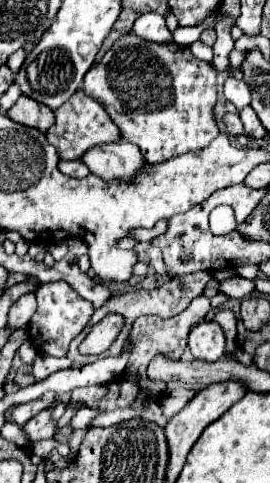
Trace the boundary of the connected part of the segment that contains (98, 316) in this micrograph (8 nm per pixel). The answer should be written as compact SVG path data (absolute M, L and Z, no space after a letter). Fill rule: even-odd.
M189 273L189 275L183 275L183 277L175 277L175 279L169 279L169 281L165 281L161 287L157 287L157 289L151 289L151 291L147 291L147 289L137 289L137 291L131 291L131 293L125 293L125 295L115 295L115 297L111 297L105 305L101 305L99 309L95 309L95 313L93 313L93 317L91 317L91 321L89 321L89 325L87 325L87 329L83 329L73 341L71 341L71 347L69 347L69 353L67 353L67 357L77 365L83 365L83 363L92 363L98 359L98 356L87 356L79 355L79 351L77 351L77 347L79 347L79 343L83 341L83 337L89 333L89 327L93 327L95 323L99 323L107 313L121 313L123 317L125 317L125 327L123 327L123 331L121 331L121 335L117 337L117 341L103 353L103 357L109 357L109 355L117 355L121 349L123 349L123 343L125 343L125 339L127 339L127 335L129 335L129 331L131 331L131 327L133 327L133 321L139 317L139 315L159 315L159 317L163 317L163 319L169 319L169 317L175 317L175 315L179 315L183 309L187 309L187 305L191 303L191 299L193 297L197 297L197 295L201 295L203 293L203 289L205 289L205 285L211 281L213 277L211 277L211 273Z

